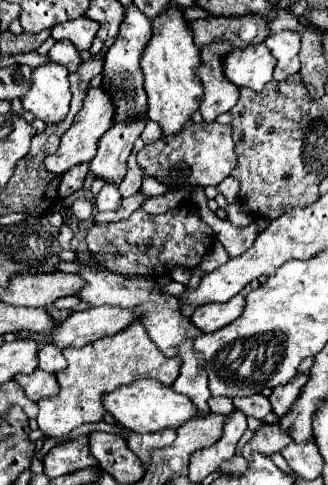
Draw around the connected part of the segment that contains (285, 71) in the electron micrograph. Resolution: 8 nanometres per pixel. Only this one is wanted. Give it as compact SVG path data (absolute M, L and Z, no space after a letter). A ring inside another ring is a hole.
M279 31L271 33L265 39L265 45L271 49L271 53L277 59L277 67L273 73L275 81L283 81L293 73L299 73L301 63L299 63L299 49L301 49L301 37L295 31Z

